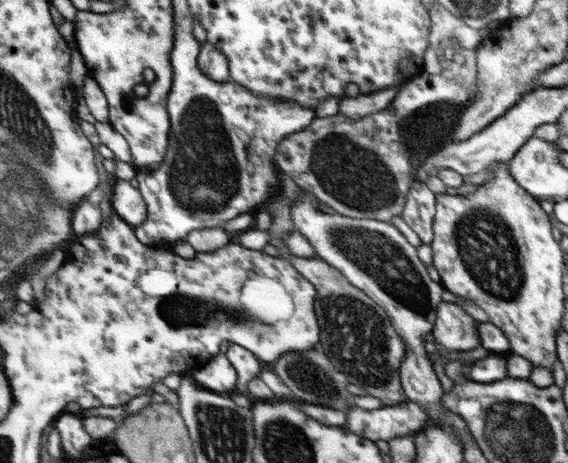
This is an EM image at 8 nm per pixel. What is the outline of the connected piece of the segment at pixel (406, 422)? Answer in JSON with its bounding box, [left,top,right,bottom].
[344,400,427,441]

